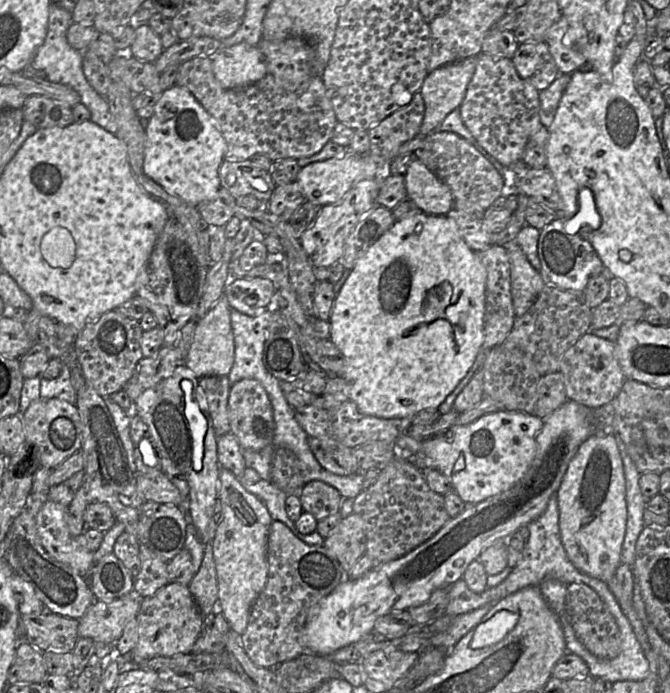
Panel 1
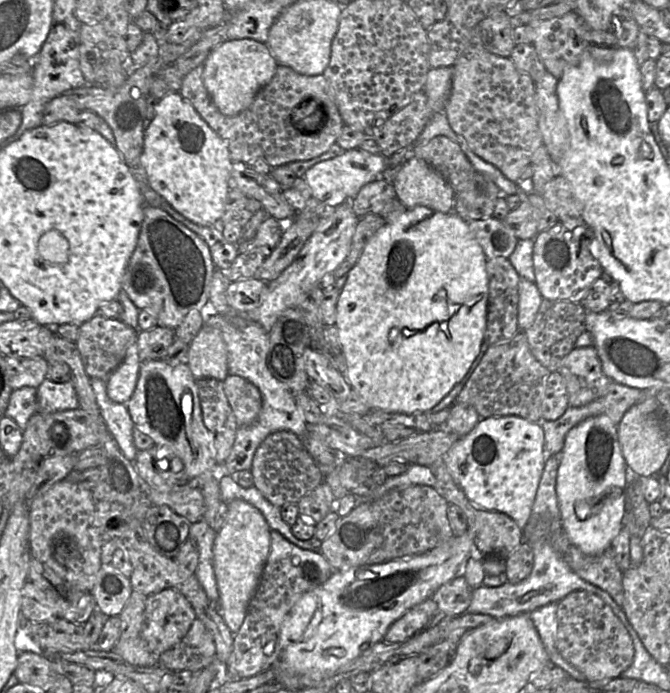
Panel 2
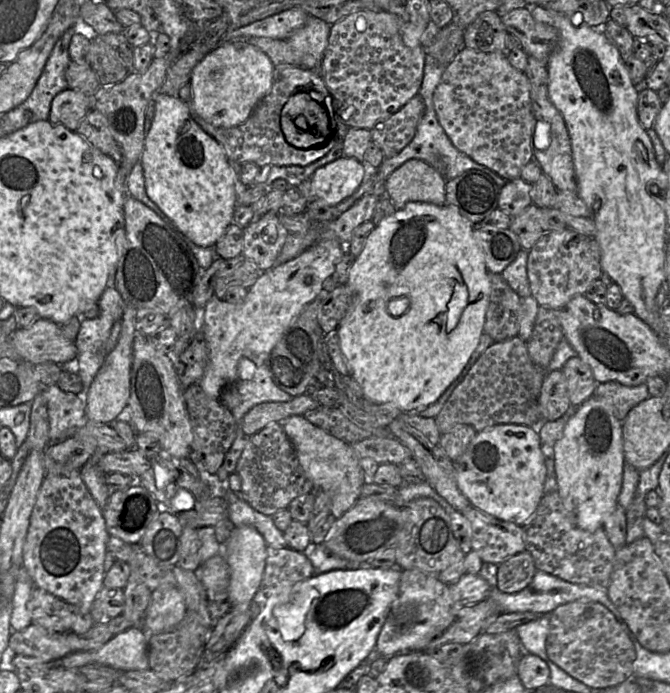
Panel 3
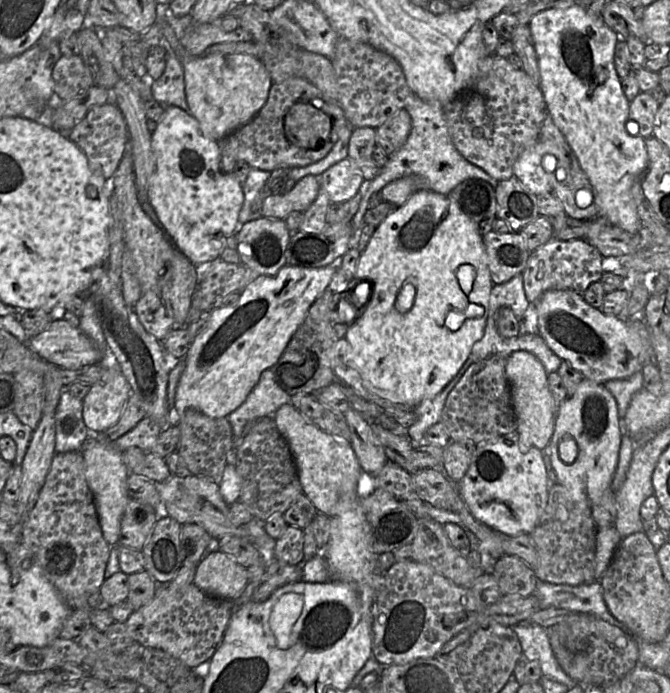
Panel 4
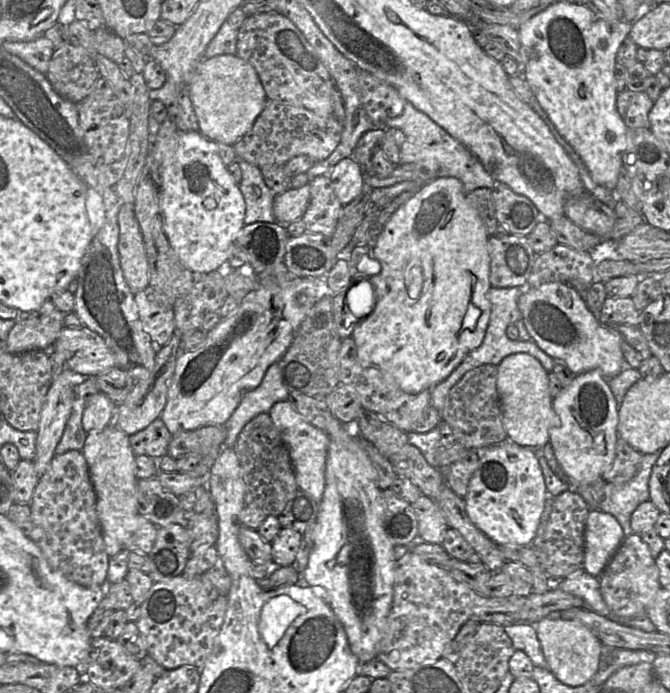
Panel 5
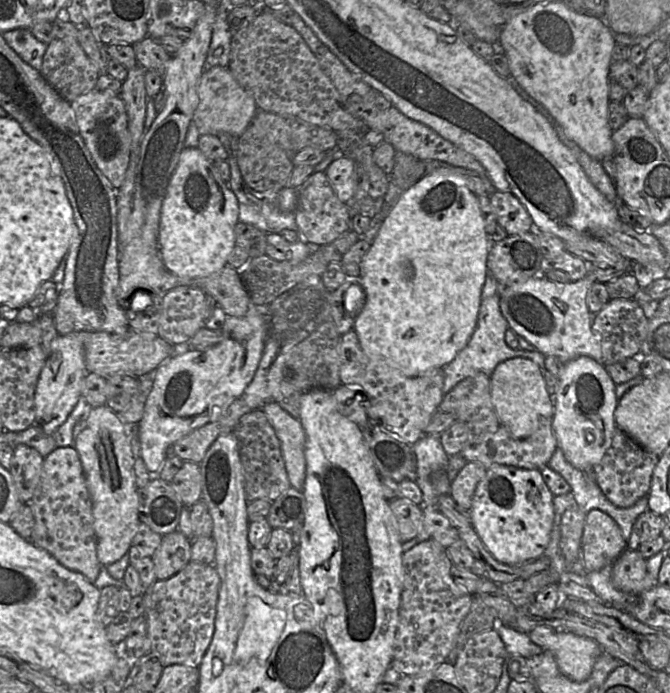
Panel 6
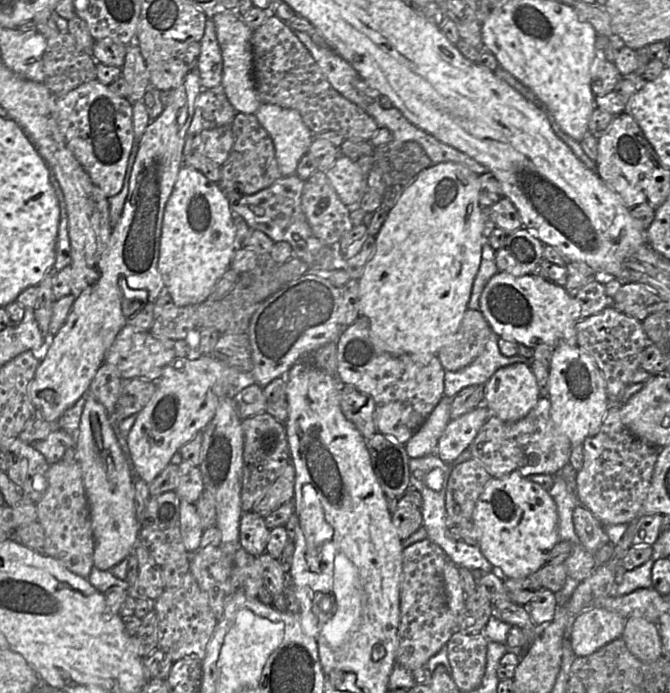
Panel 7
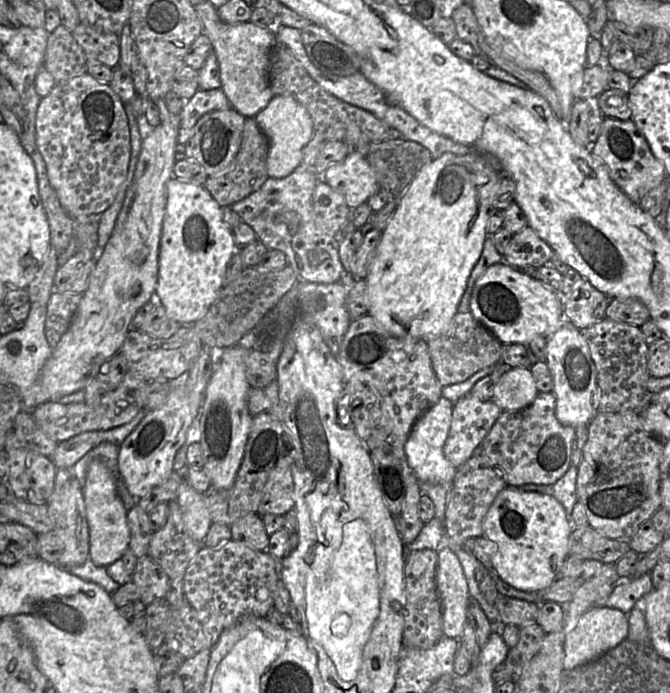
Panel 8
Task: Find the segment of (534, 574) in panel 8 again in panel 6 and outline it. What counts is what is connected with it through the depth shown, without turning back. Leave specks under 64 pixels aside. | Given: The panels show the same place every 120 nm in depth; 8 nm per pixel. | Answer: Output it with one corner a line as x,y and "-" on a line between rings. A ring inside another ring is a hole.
493,464
477,485
470,518
489,552
501,563
521,564
544,555
554,522
554,495
540,469

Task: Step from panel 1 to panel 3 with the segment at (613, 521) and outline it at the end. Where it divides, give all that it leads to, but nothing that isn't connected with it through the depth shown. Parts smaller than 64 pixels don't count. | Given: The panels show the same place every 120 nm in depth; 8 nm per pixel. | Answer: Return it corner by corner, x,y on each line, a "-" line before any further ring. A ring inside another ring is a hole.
591,397
580,405
576,412
570,417
565,424
562,437
556,442
554,446
555,472
557,475
558,493
561,497
564,507
569,512
571,518
576,525
586,531
595,531
603,528
604,521
618,506
618,496
621,491
623,480
623,468
625,463
624,450
623,450
623,437
622,437
622,423
618,420
612,410
612,405
607,400
601,400

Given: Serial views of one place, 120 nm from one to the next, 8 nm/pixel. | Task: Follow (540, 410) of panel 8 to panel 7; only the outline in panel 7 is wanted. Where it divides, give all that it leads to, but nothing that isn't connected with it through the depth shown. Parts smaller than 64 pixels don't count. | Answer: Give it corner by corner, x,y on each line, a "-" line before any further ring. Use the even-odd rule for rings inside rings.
541,397
522,419
506,422
491,415
471,445
473,458
479,460
493,478
503,478
518,472
525,478
534,474
556,475
570,463
572,444
551,418
549,398

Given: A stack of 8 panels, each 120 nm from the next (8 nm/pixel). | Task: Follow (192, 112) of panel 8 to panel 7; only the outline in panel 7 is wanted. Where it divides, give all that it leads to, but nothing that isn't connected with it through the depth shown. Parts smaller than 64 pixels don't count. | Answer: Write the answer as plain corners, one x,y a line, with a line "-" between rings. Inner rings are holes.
222,86
201,90
195,100
194,115
187,135
197,135
203,130
231,125
237,113

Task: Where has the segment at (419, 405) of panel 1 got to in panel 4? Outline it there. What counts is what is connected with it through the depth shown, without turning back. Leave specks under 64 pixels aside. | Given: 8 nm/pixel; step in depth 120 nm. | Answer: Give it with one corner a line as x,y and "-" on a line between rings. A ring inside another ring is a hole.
419,190
376,227
366,249
361,253
354,279
361,281
361,284
355,286
358,289
356,293
355,291
346,292
349,299
347,307
355,312
355,317
344,338
350,345
354,367
360,373
365,386
383,399
411,407
416,407
423,400
436,396
459,372
468,359
474,343
483,337
488,318
493,282
483,235
480,234
474,222
447,195
432,190

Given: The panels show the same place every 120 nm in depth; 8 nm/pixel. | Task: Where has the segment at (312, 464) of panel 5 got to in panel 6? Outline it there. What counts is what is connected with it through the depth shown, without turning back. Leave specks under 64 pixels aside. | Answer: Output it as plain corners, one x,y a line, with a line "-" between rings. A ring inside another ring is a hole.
270,400
262,407
280,441
283,459
292,488
303,489
306,477
306,434
298,418

